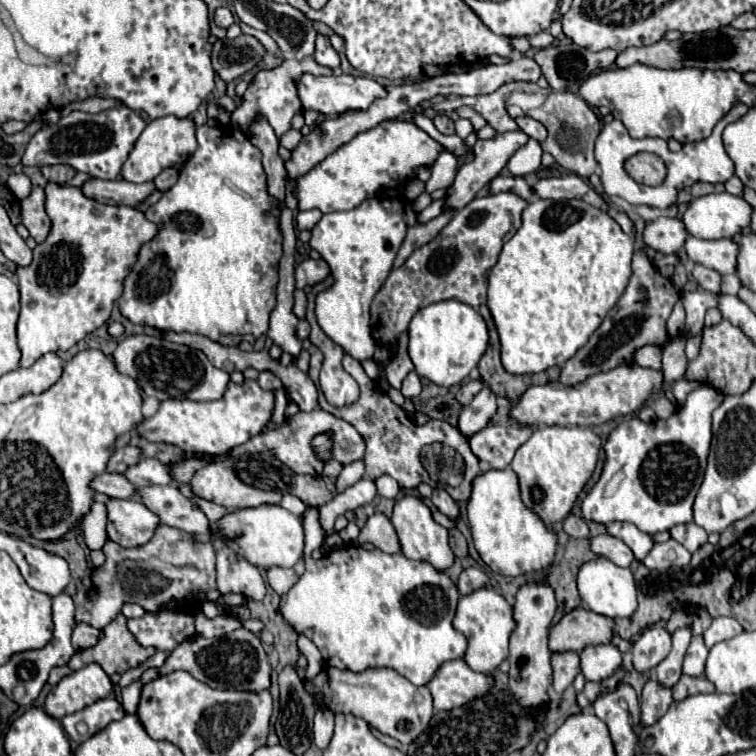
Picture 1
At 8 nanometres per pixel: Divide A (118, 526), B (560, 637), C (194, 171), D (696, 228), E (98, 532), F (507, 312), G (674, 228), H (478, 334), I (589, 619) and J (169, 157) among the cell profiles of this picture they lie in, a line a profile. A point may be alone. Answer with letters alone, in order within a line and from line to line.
A
B I
C
D
E
F
G
H
J

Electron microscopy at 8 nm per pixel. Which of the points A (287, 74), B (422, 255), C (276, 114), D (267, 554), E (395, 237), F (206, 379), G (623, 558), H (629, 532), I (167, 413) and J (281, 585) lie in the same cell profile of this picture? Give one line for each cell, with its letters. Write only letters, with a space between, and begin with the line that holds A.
A C
B
D
E
F
G
H
I
J

